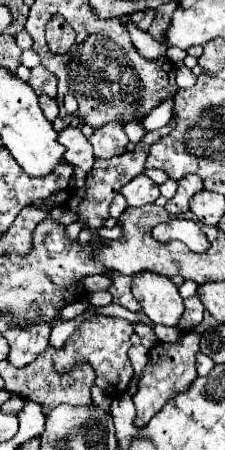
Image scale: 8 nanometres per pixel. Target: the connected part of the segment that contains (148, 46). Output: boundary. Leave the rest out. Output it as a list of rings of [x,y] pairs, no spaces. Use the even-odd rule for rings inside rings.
[[[123,18],[123,24],[125,24],[125,28],[129,30],[133,44],[139,46],[139,52],[141,52],[145,58],[159,58],[159,56],[165,56],[165,50],[167,50],[165,44],[153,40],[149,34],[143,34],[143,30],[139,30],[139,26],[135,26],[129,18]]]

